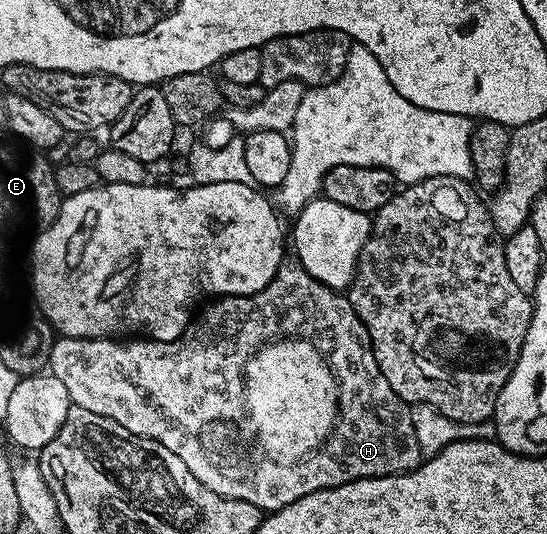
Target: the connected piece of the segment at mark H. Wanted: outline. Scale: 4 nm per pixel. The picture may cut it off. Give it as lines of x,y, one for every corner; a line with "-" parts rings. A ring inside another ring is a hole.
286,259
283,260
281,267
278,269
278,274
272,279
272,283
268,283
268,287
264,287
264,291
253,293
247,297
219,297
211,300
205,308
206,307
207,309
204,310
203,313
201,310
201,312
191,320
189,327
187,327
175,341
107,339
105,337
62,337
61,339
55,340
54,346
50,348
50,360
48,362
49,372
53,374
56,379
60,379
60,381
64,383
65,390
68,391
68,395
73,404
84,407
84,411
96,411
96,415
104,415
108,419
120,423
120,427
128,427
128,431
132,431
132,435
147,437
156,443
160,443
164,447
168,447
168,451
172,451
172,455
180,455
180,459
184,459
184,467
188,467
188,471
192,471
192,475
196,475
196,479
200,479
200,483
204,483
204,487
208,487
208,491
216,491
216,495
224,495
225,497
252,503
257,509
263,511
283,509
284,507
288,507
288,503
296,503
296,499
304,499
304,495
312,495
312,491
340,487
344,483
355,481
356,479
364,479
365,477
391,477
397,473
411,473
413,469
418,468
418,466
422,464
424,458
420,451
420,443
416,443
416,427
412,427
411,406
407,404
407,402
402,401
400,395
396,395
396,391
392,391
392,387
388,387
388,379
384,379
384,373
380,371
379,363
376,361
375,351
372,350
370,346
368,331
364,327
363,321
356,315
355,309
345,294
342,294
339,290
330,289
326,285
320,284
296,259
-
295,335
309,341
329,363
330,369
338,381
338,407
340,416
335,424
333,433
326,438
325,445
313,455
293,463
267,463
265,460
262,460
263,462
257,461
257,459
254,458
253,451
246,446
246,437
242,434
242,421
244,425
248,417
246,408
246,386
243,384
246,365
249,363
251,357
271,339
290,339

